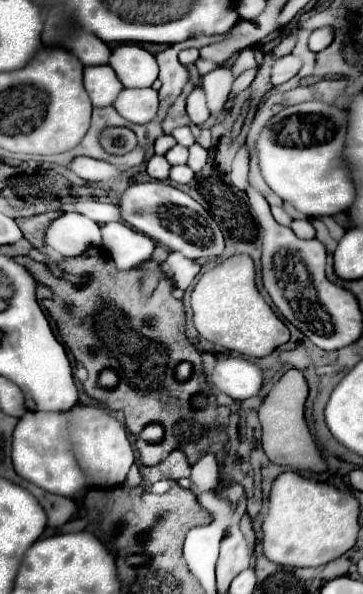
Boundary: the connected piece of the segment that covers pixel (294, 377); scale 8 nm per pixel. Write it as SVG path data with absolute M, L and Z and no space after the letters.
M296 368L286 370L284 376L276 382L276 386L270 390L270 394L264 398L264 404L258 410L258 418L262 424L262 446L266 456L274 464L306 472L326 472L328 466L306 424L304 416L306 398L308 398L308 382L304 374Z

